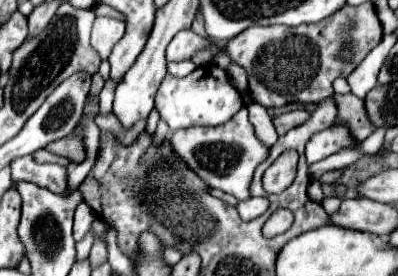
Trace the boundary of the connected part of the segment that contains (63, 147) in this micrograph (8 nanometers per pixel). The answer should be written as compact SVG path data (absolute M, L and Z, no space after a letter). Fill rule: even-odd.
M76 125L76 129L62 137L60 141L52 141L50 145L46 145L46 149L50 153L56 153L60 157L70 159L72 163L82 163L86 159L86 147L84 147L84 133L82 133L82 125Z

